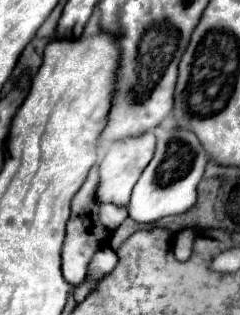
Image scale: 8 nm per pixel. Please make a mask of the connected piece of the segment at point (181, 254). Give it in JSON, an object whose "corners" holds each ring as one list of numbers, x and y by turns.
{"corners":[[192,229,182,230,176,235,173,241,173,254,177,260,184,262,190,258,195,237,196,233]]}

